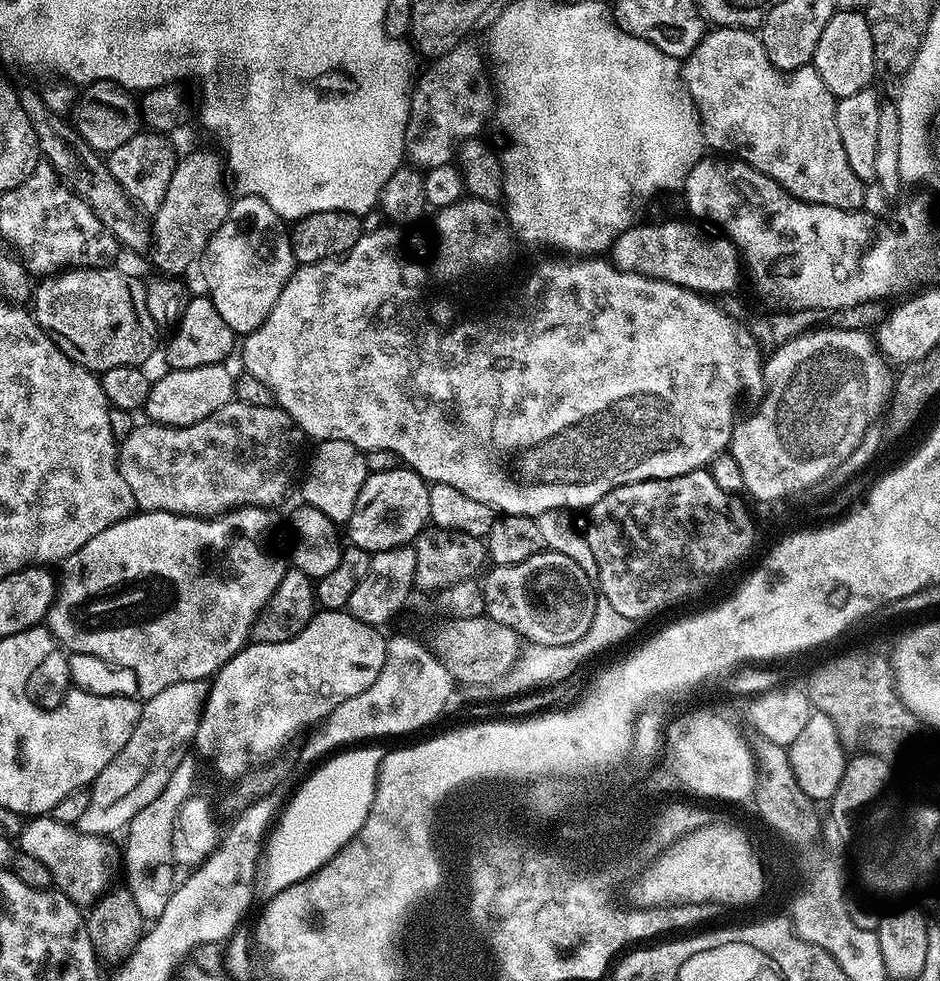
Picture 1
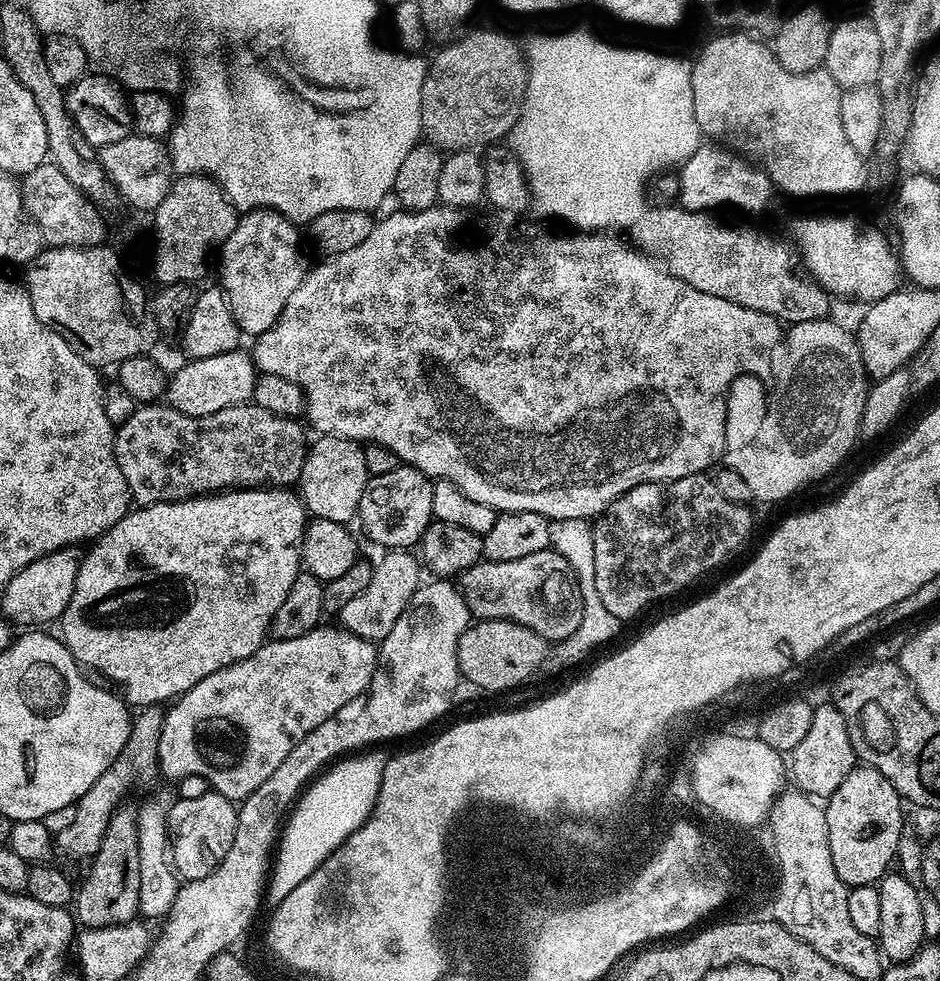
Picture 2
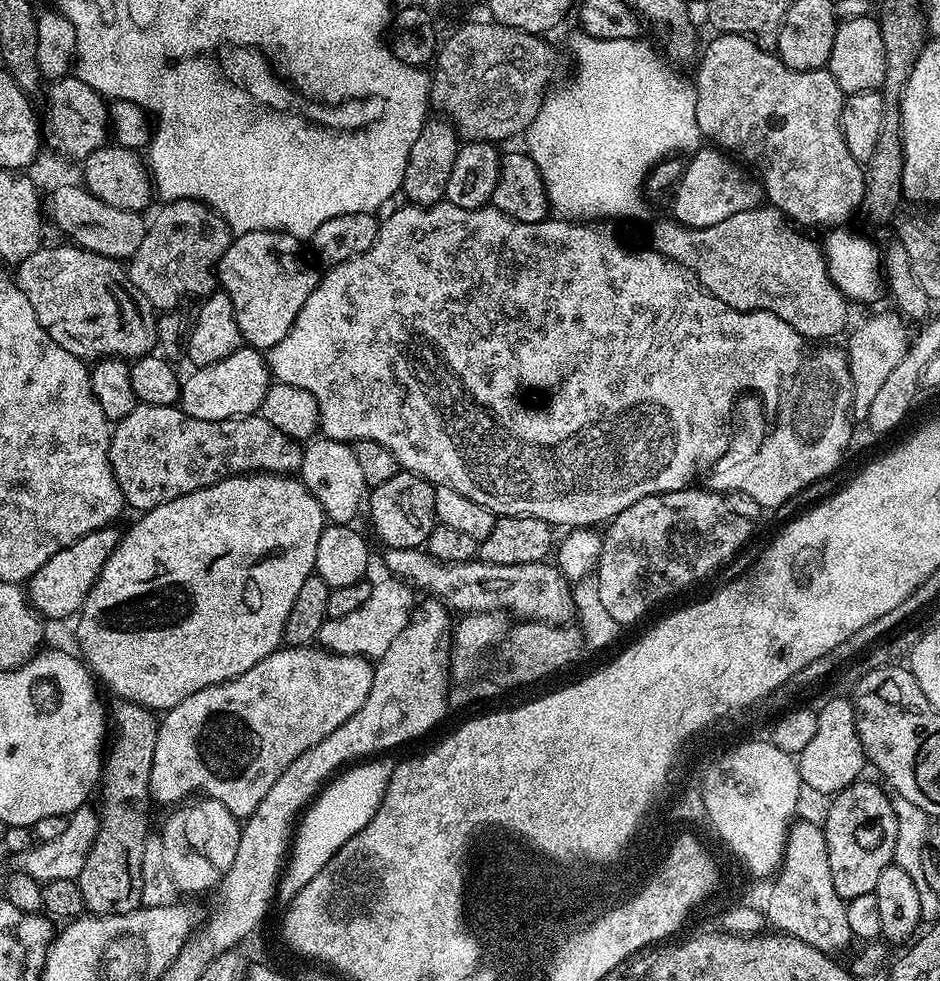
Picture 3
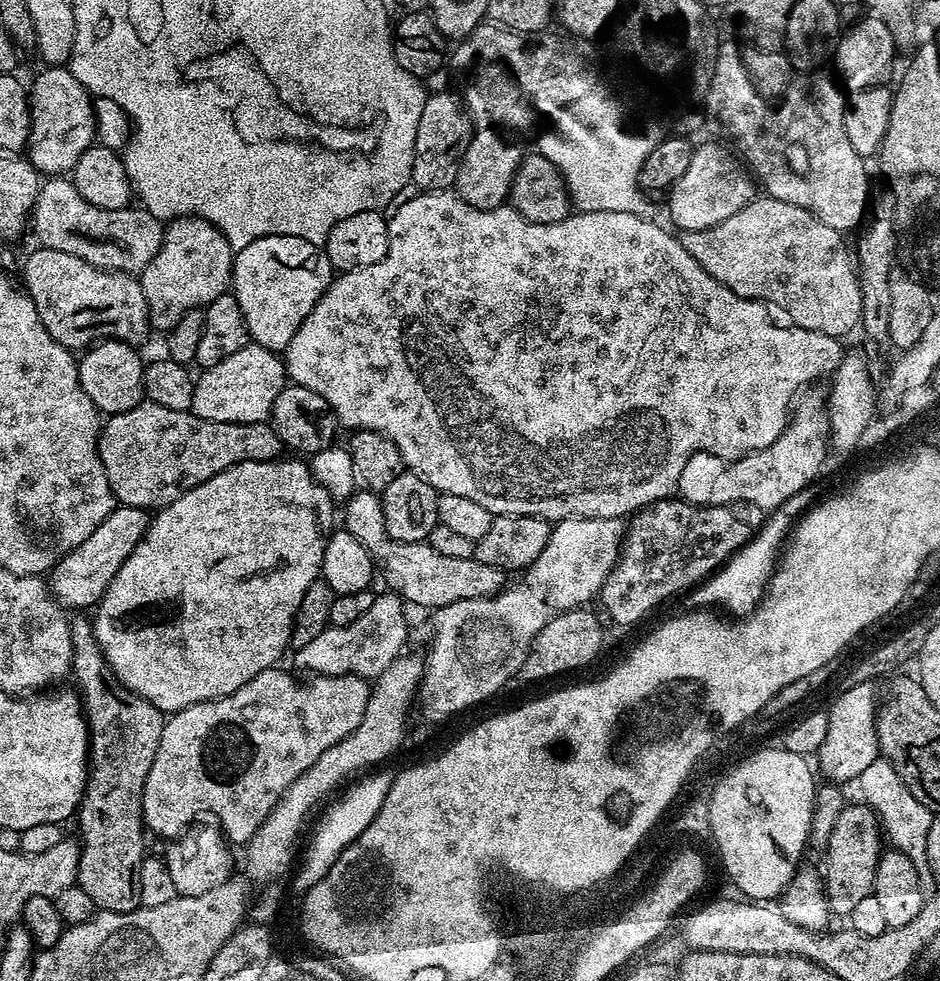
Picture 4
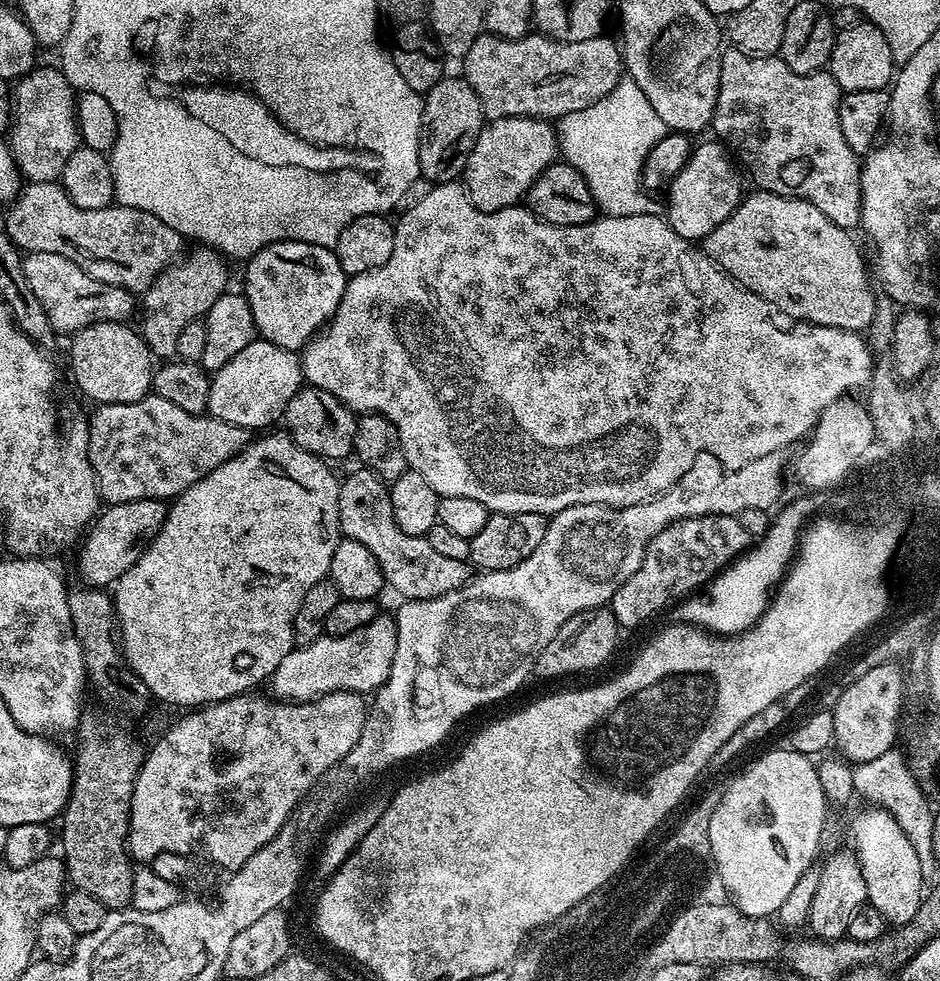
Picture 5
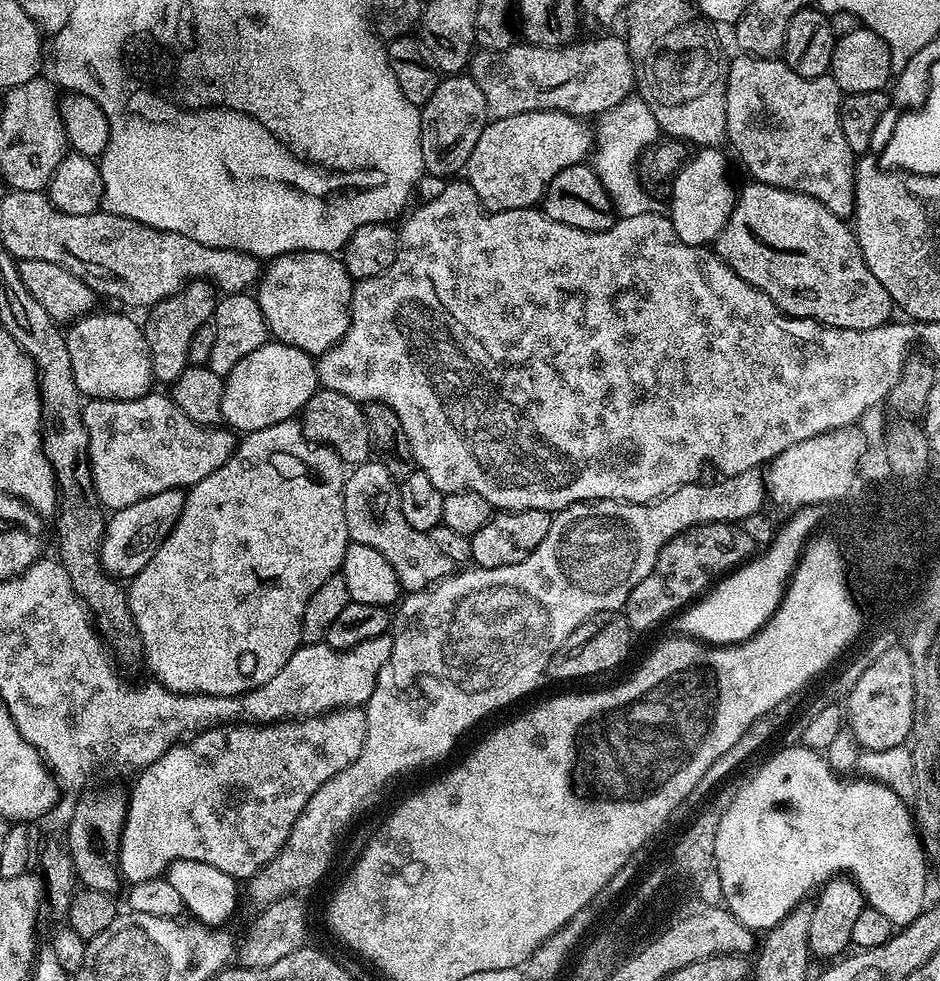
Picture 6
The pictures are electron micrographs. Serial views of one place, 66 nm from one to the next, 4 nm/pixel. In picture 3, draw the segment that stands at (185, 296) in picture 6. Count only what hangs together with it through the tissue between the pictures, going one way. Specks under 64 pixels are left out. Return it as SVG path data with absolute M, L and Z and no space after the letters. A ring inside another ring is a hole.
M171 200L163 203L160 207L162 208L157 212L154 220L149 221L148 227L145 229L142 244L129 261L126 271L134 286L137 286L138 290L142 291L143 296L152 304L153 309L161 312L176 308L177 305L181 303L185 298L192 298L188 296L197 296L197 298L203 298L207 295L211 295L212 292L217 289L218 278L216 275L216 271L221 258L224 256L226 250L231 244L232 233L230 232L229 226L225 222L225 220L222 219L222 217L218 213L213 211L211 207L209 207L207 204L202 203L200 200Z

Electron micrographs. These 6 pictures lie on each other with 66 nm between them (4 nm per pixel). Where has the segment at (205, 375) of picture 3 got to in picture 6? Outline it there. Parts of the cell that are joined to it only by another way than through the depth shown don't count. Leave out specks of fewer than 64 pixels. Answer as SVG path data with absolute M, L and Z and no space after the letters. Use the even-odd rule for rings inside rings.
M269 342L246 354L246 358L242 358L242 362L238 362L238 366L223 377L223 382L223 423L237 433L247 434L299 417L311 396L318 391L320 379L316 373L316 360L309 352Z

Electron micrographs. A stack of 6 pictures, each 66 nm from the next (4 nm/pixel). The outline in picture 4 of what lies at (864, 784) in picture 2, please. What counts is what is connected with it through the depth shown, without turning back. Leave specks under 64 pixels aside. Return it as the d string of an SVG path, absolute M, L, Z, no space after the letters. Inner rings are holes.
M864 802L849 803L838 816L832 832L827 833L828 857L822 867L824 892L828 895L828 910L833 917L847 918L850 910L862 898L873 895L876 886L876 867L880 864L882 827L875 809Z

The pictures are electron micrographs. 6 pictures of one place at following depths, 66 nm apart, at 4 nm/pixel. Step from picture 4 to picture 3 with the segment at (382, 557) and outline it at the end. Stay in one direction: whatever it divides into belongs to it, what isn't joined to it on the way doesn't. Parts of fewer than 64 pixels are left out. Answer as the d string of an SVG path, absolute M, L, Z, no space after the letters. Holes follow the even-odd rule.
M389 548L383 553L384 564L395 579L403 580L413 589L421 588L424 594L457 613L517 612L525 621L541 624L573 623L576 616L576 598L573 585L561 574L559 567L548 562L522 566L494 566L479 558L444 564L420 548Z

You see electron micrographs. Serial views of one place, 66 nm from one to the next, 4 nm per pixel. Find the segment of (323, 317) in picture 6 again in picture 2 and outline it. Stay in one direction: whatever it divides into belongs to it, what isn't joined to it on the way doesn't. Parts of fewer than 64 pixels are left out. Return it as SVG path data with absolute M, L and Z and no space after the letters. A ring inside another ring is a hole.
M250 210L239 217L233 232L218 248L220 253L219 287L228 299L230 310L245 337L255 338L269 332L276 319L290 302L290 296L298 290L306 275L304 260L300 257L300 236L297 225L285 216L271 210Z

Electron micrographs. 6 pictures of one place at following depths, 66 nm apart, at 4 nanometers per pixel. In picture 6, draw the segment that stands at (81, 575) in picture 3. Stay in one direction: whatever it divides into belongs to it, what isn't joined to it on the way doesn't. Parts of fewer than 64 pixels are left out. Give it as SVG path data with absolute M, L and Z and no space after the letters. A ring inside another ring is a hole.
M178 488L162 490L162 494L150 494L150 498L134 502L134 506L115 509L107 517L100 547L100 561L109 576L131 578L143 570L146 562L154 558L158 546L162 546L162 542L176 525L176 520L182 514L184 497L185 493Z

